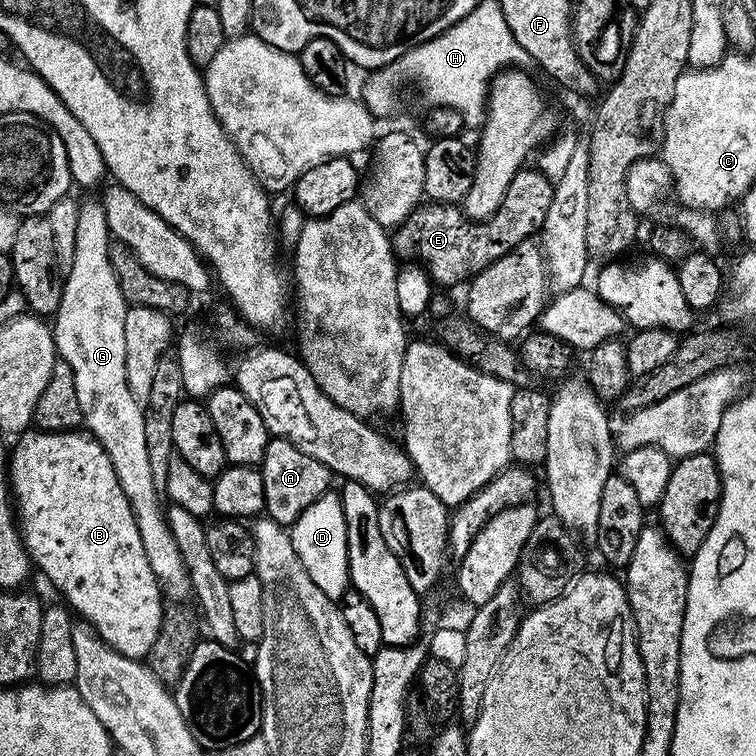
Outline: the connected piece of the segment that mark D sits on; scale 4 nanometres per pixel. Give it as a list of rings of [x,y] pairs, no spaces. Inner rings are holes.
[[[335,491],[323,492],[302,514],[290,525],[290,535],[294,550],[306,566],[314,586],[326,594],[326,598],[339,601],[349,591],[348,543],[346,542],[346,514],[342,514],[342,502]]]

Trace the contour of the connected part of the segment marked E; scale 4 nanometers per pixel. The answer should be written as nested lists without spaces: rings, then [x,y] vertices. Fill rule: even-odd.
[[[459,135],[452,137],[439,137],[427,145],[424,153],[425,158],[425,188],[424,196],[429,200],[437,200],[438,205],[434,207],[419,207],[398,226],[391,235],[393,253],[402,260],[409,260],[423,264],[425,272],[431,277],[435,285],[454,286],[460,282],[465,283],[478,272],[492,264],[500,256],[505,256],[510,251],[517,249],[521,242],[531,239],[537,235],[541,226],[545,222],[546,213],[550,208],[550,202],[553,201],[553,183],[537,169],[528,169],[528,166],[521,168],[516,172],[507,187],[506,194],[499,204],[499,210],[491,219],[479,222],[471,221],[467,215],[457,206],[463,201],[470,186],[474,182],[476,173],[476,156],[462,142]]]

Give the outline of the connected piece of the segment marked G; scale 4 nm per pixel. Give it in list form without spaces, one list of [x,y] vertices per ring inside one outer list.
[[[99,199],[83,201],[78,210],[78,226],[75,227],[74,262],[66,269],[62,280],[64,289],[60,305],[51,325],[56,340],[59,359],[74,370],[74,387],[78,394],[78,406],[82,406],[83,427],[106,450],[118,474],[122,494],[130,502],[134,522],[138,526],[138,538],[142,538],[142,550],[146,550],[146,562],[154,570],[165,597],[180,602],[192,590],[192,583],[170,534],[165,511],[160,508],[161,489],[154,486],[150,474],[150,457],[146,450],[146,422],[141,401],[130,394],[126,382],[126,314],[129,303],[118,286],[116,271],[110,255],[110,233],[106,226],[106,210]]]

